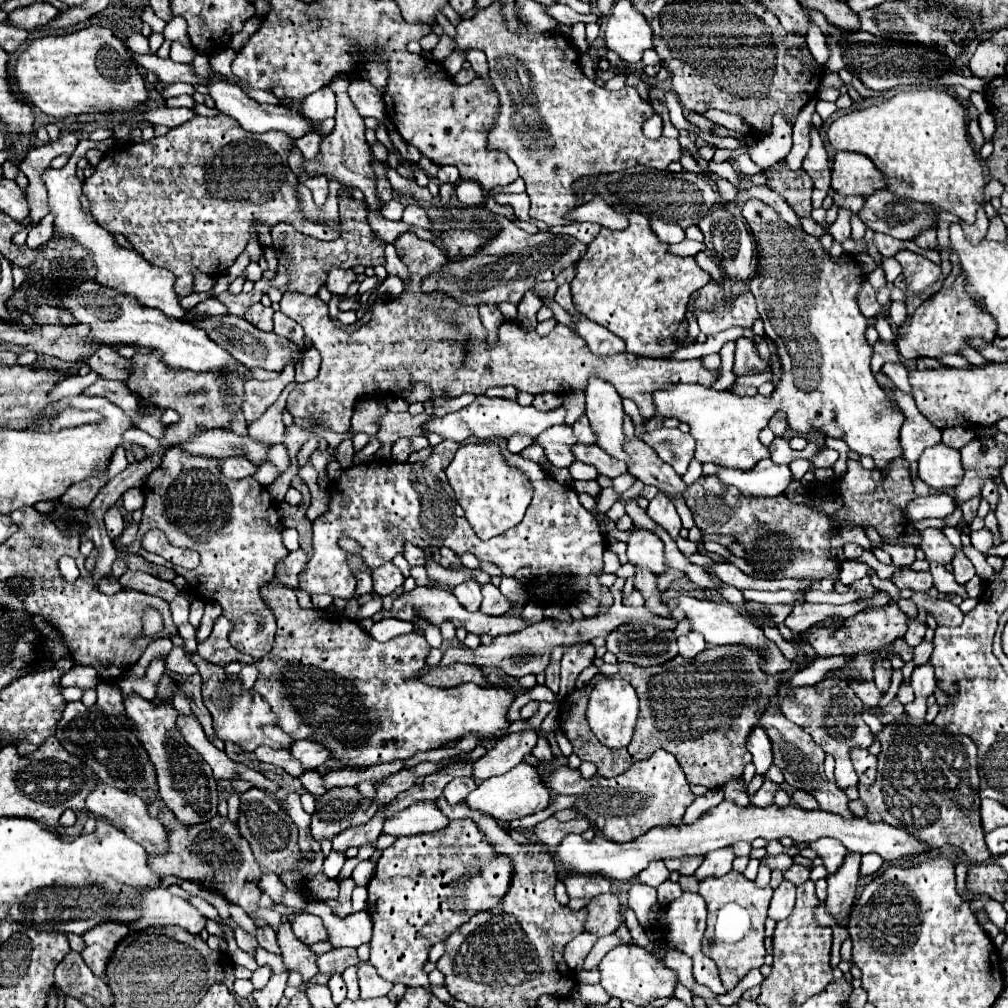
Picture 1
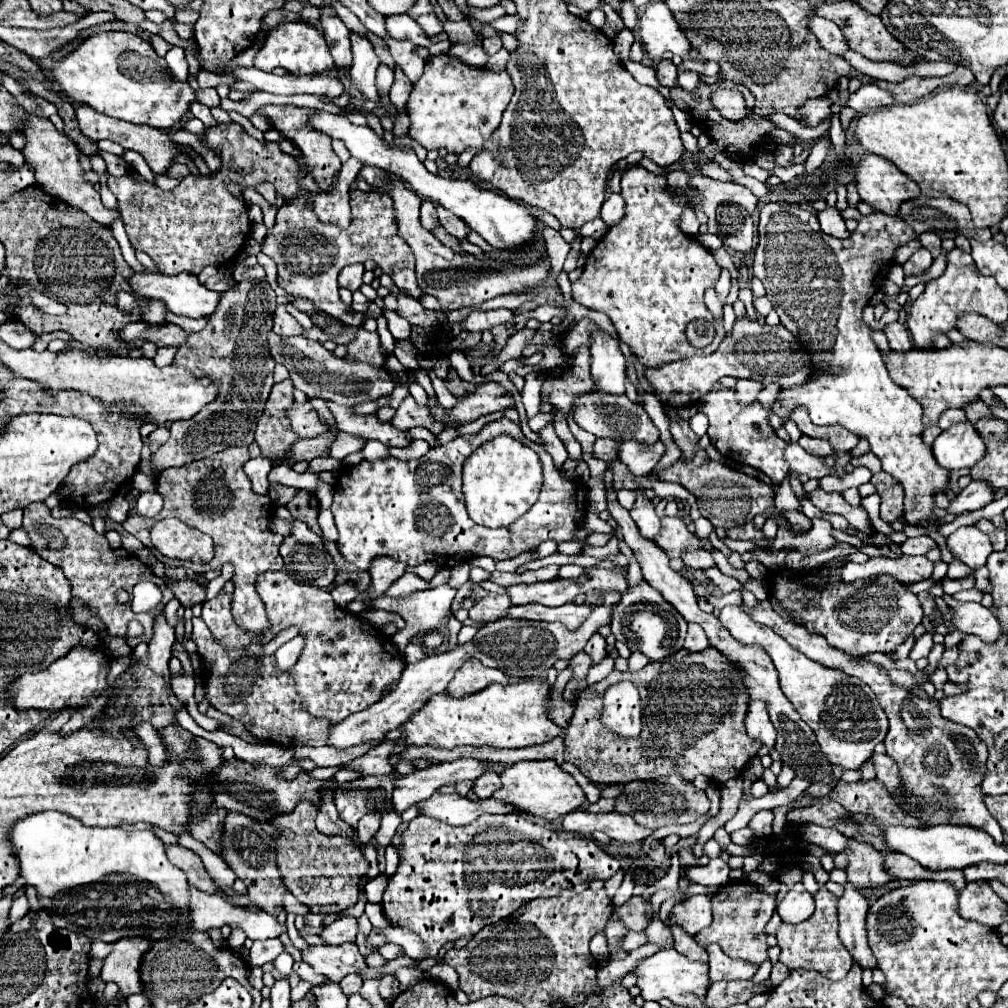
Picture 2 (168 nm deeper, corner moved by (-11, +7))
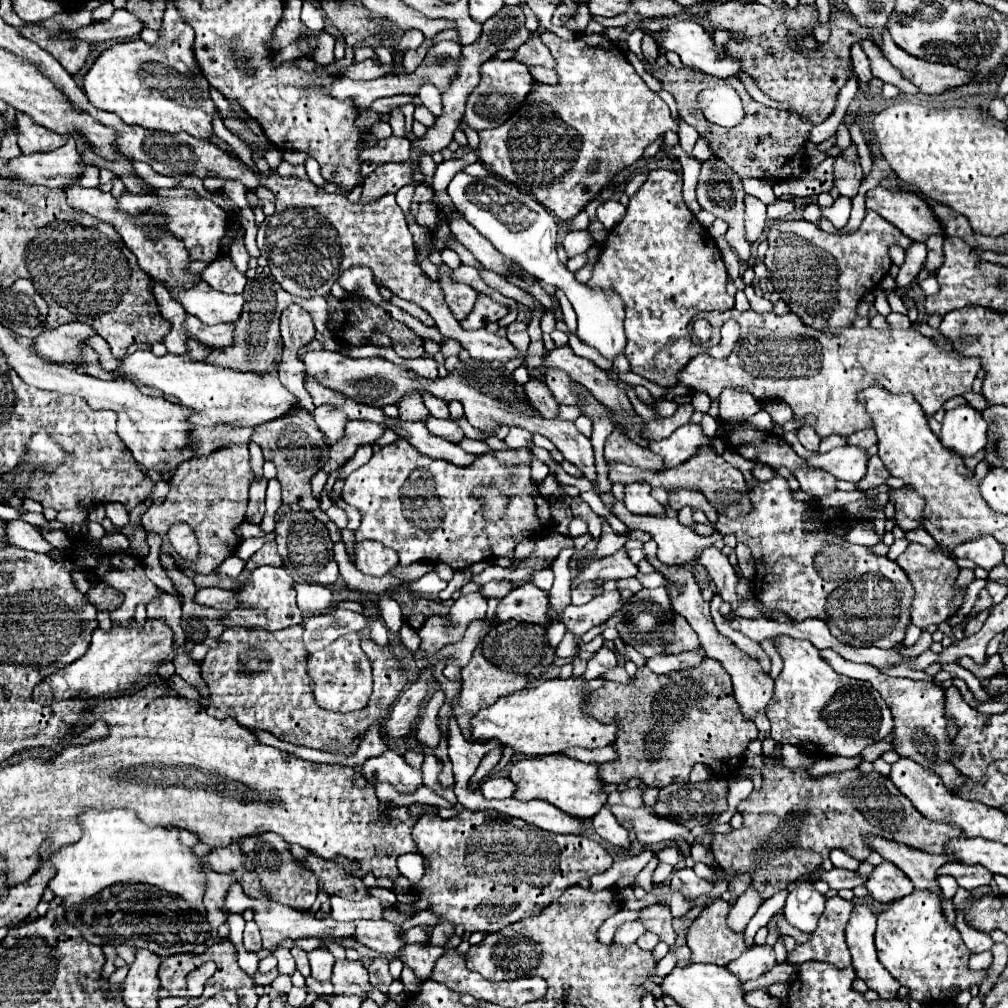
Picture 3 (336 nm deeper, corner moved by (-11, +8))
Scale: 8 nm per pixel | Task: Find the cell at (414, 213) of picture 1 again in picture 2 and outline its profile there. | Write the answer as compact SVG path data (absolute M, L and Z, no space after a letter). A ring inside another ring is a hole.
M436 205L436 211L438 211L440 225L442 225L450 235L454 235L454 237L456 237L456 239L460 239L460 241L468 237L470 229L468 229L468 225L464 225L464 221L462 221L462 219L454 217L454 213L450 213L448 209L442 209L442 205Z

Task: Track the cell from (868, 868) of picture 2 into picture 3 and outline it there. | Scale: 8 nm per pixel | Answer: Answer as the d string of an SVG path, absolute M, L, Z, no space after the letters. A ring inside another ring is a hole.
M888 860L874 866L874 870L866 878L864 886L868 888L868 894L876 902L894 902L894 900L914 892L914 884L910 884L910 880L906 880L906 874Z

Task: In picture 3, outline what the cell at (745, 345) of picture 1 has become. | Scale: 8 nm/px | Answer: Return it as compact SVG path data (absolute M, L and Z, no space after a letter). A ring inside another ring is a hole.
M736 310L736 320L742 328L742 338L736 342L734 352L724 360L694 356L678 372L678 384L694 392L706 392L712 400L724 388L742 388L756 400L782 400L792 408L798 422L806 416L816 416L812 428L820 438L850 436L872 426L866 410L856 400L856 392L874 380L888 392L914 394L926 418L930 418L948 398L970 392L982 366L978 356L964 356L954 348L942 350L914 328L886 332L844 328L842 332L826 334L806 328L792 312L774 316L774 312L758 314L754 310Z

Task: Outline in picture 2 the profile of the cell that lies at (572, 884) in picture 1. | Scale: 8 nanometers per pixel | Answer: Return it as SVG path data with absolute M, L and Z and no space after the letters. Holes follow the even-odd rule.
M418 815L402 833L402 859L398 873L390 877L384 891L382 909L388 921L396 927L406 927L418 933L436 957L440 947L452 939L474 937L486 925L510 917L526 901L538 897L556 897L560 889L584 891L594 879L610 879L620 869L620 861L608 855L592 837L578 837L566 831L550 831L528 821L524 815L482 815L470 825L454 827L432 817Z

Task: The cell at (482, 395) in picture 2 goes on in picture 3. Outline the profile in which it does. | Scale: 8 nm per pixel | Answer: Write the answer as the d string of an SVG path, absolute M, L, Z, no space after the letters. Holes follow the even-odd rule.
M528 380L524 384L524 396L530 402L530 406L542 416L542 418L556 418L558 414L558 402L552 400L552 394L546 384L538 380Z

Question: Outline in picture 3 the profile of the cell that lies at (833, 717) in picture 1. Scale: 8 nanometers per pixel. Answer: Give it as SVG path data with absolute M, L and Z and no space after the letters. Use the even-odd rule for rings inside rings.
M780 634L772 642L784 664L774 680L776 690L766 710L772 724L770 734L778 744L794 744L816 756L854 758L866 746L884 740L892 732L894 720L890 708L870 684L834 672L808 640Z

